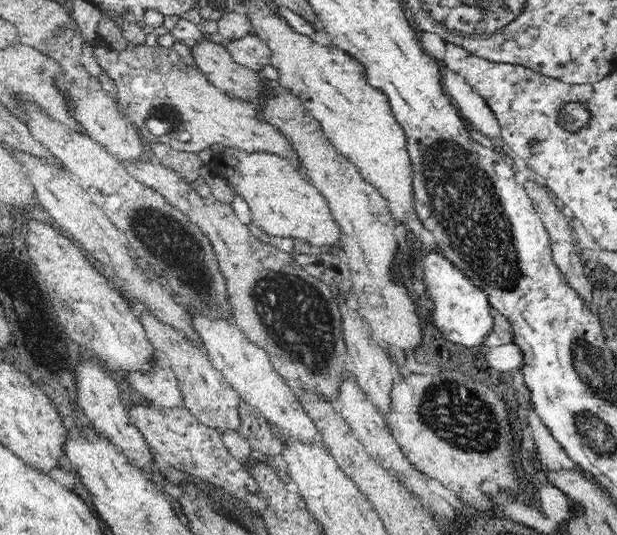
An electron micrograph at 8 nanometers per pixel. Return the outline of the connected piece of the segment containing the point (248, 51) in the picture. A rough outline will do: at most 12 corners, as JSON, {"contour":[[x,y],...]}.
{"contour":[[254,33],[225,47],[236,62],[261,73],[269,46]]}

